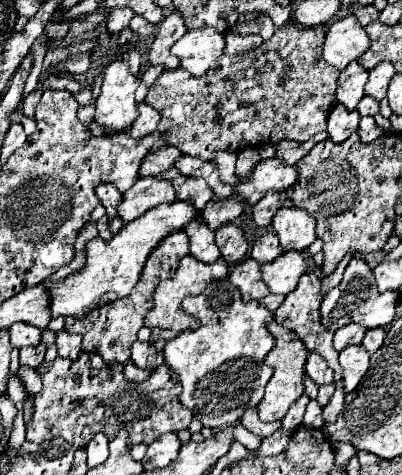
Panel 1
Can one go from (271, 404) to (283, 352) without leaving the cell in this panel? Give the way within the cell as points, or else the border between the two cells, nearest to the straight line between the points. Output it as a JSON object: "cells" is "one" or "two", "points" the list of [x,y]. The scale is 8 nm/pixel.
{"cells":"one","points":[[290,383]]}

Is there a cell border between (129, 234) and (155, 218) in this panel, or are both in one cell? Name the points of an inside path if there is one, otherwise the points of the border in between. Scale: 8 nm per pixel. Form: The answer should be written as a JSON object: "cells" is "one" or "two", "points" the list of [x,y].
{"cells":"one","points":[[143,229]]}

